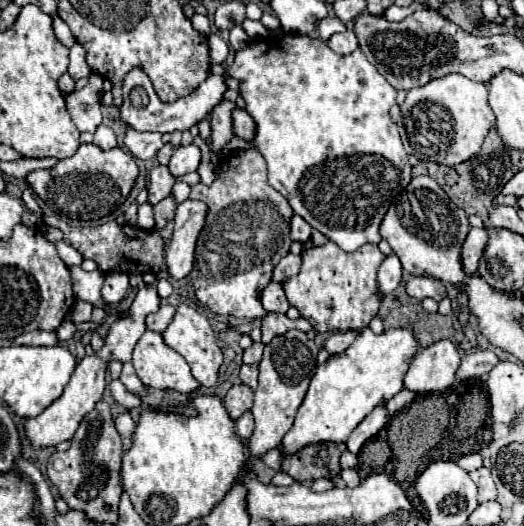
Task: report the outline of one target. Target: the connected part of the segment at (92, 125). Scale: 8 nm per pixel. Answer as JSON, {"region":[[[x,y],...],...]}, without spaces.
{"region":[[[90,75],[90,83],[84,89],[74,91],[72,95],[66,95],[66,105],[68,105],[68,111],[78,131],[94,133],[96,127],[102,123],[100,97],[102,97],[102,77],[100,75]]]}

